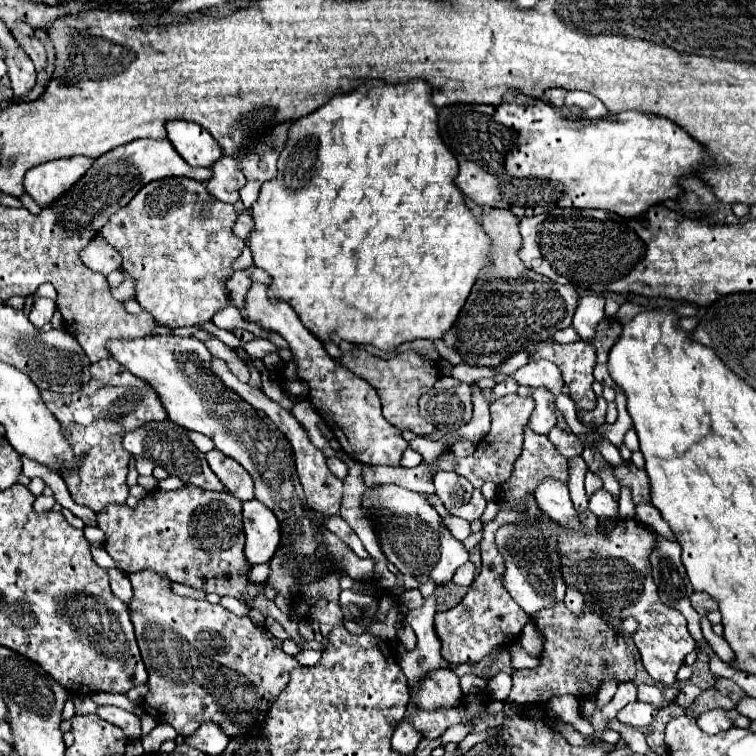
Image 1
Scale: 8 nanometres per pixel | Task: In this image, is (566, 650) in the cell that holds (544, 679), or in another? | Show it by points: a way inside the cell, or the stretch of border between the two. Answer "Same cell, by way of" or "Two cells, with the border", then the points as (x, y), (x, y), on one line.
Same cell, by way of (557, 664)

